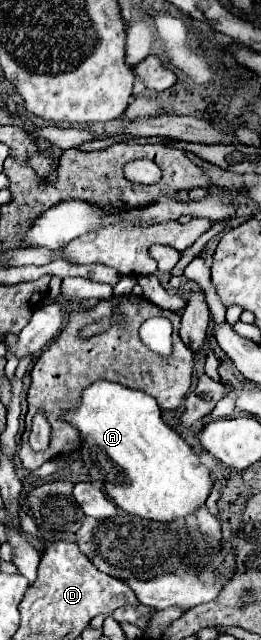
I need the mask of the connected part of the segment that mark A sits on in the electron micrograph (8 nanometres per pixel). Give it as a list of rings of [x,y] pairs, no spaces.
[[[96,380],[96,384],[90,384],[82,390],[78,406],[64,410],[62,420],[80,432],[80,454],[90,478],[104,482],[108,486],[108,496],[124,512],[166,522],[184,518],[206,502],[212,488],[210,470],[198,460],[198,456],[194,456],[190,444],[162,420],[160,406],[150,394],[126,388],[118,382]]]

